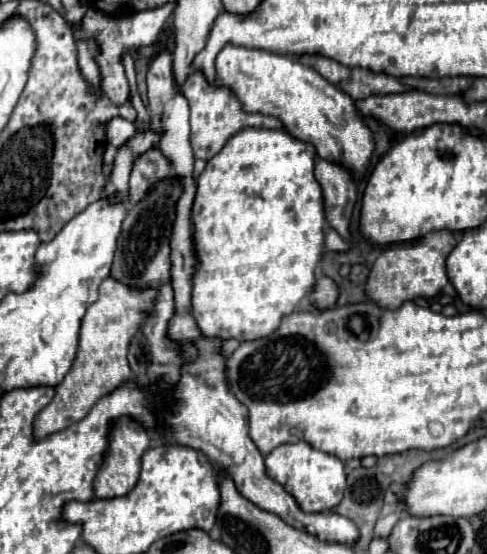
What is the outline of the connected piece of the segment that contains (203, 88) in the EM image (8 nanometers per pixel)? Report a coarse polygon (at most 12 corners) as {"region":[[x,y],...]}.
{"region":[[198,71],[182,93],[190,103],[196,159],[212,159],[244,127],[280,129],[276,117],[244,111],[228,87]]}

